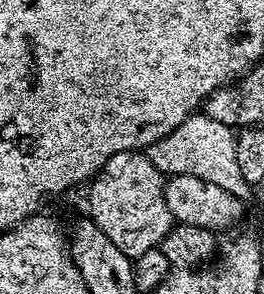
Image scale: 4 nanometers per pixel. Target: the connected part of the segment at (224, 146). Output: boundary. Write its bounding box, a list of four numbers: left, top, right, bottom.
[148,111,248,198]

